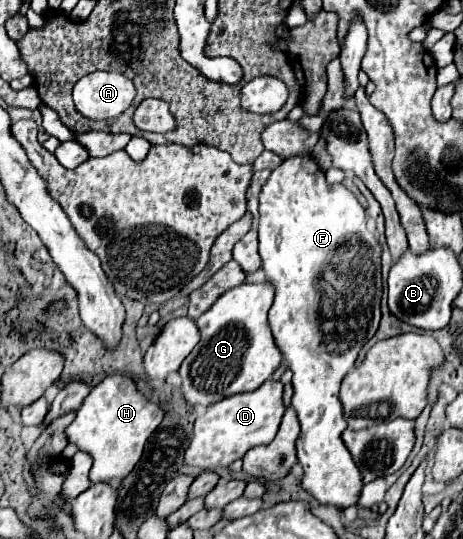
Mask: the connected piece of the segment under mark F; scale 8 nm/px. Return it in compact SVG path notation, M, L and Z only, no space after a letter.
M293 156L289 160L283 160L281 166L277 166L271 172L271 176L269 176L269 180L263 186L263 192L259 196L259 202L261 202L261 206L259 206L259 212L261 212L261 218L259 218L259 256L261 256L261 268L265 270L267 282L271 282L275 286L275 302L273 302L273 306L269 310L269 324L271 324L271 330L273 330L273 338L275 338L279 350L283 352L283 358L287 360L289 370L293 372L293 390L295 390L295 394L291 398L291 408L297 412L297 418L301 422L301 434L297 438L297 458L299 458L299 464L305 470L303 488L309 490L321 504L331 504L331 506L337 506L337 508L349 508L349 506L357 504L363 482L361 482L361 472L359 472L357 464L353 462L353 456L351 456L351 452L347 450L347 446L345 446L345 442L341 438L343 430L347 428L347 422L343 418L343 406L341 406L341 400L339 400L339 388L341 388L341 380L345 378L345 374L353 368L359 350L363 348L363 344L367 340L373 338L373 334L379 328L379 320L381 320L379 304L381 304L381 290L383 290L381 288L381 246L375 240L375 236L367 230L365 214L363 214L363 208L357 202L357 198L343 184L327 184L323 174L325 172L317 166L317 162L311 156Z

